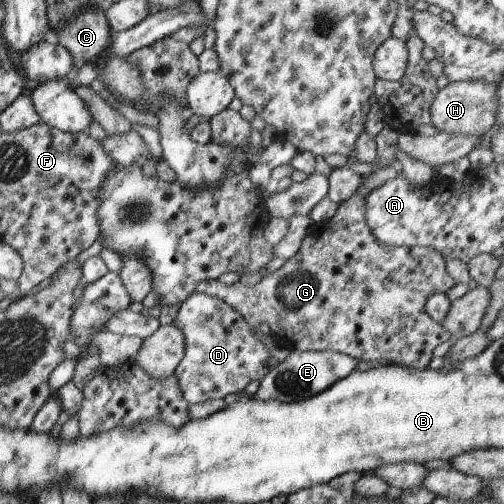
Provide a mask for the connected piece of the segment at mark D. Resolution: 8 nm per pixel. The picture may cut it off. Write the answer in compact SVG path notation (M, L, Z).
M193 292L181 302L173 323L182 331L184 339L183 357L174 369L173 376L177 380L183 399L189 405L210 399L223 399L228 394L241 392L250 382L261 381L276 364L276 359L272 358L265 346L252 335L245 320L237 315L230 305L217 298Z

